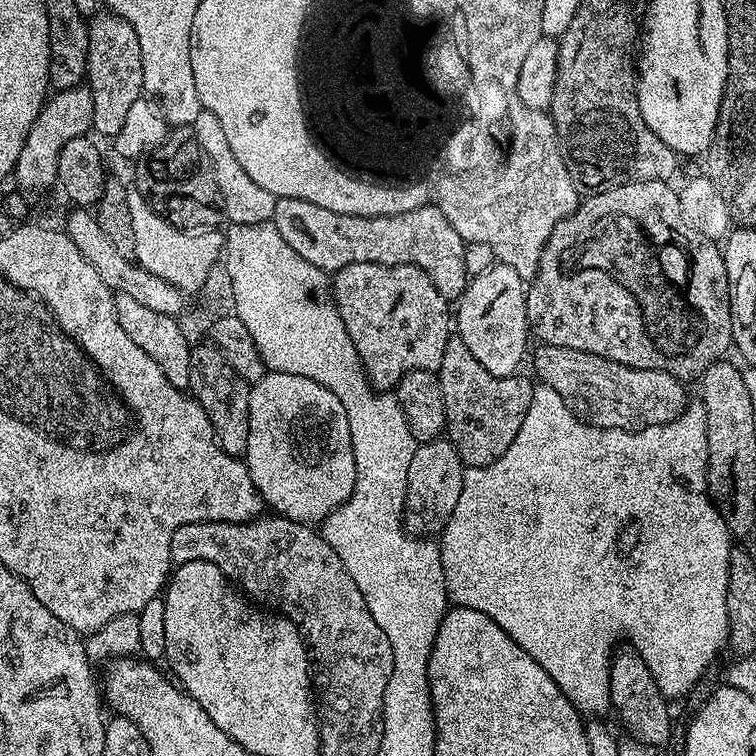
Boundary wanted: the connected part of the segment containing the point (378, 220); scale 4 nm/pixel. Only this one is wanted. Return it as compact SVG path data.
M281 196L274 206L271 221L291 250L329 274L358 262L418 266L449 302L460 297L470 279L468 256L464 253L466 241L436 206L425 206L406 214L355 216L326 210L326 206L314 206L314 202Z

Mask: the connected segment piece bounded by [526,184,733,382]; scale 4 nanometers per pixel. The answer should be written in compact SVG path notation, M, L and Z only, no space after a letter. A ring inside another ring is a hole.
M623 184L622 186L614 186L605 192L599 192L593 196L581 199L580 203L577 204L572 213L570 213L562 222L558 222L558 226L554 226L554 230L550 234L550 238L542 250L542 258L538 264L536 276L530 281L526 288L528 294L528 297L526 298L528 327L531 335L535 337L535 339L537 336L537 341L539 341L540 344L566 346L570 350L582 350L583 352L589 352L590 354L598 354L610 362L618 362L622 366L630 366L631 368L641 368L642 370L662 370L666 374L677 376L681 382L689 382L688 380L692 379L692 381L695 381L697 378L703 376L705 370L709 368L715 360L721 359L721 357L727 353L724 352L727 348L731 349L733 347L732 300L728 297L726 262L723 260L723 262L714 262L714 264L710 264L710 266L708 266L708 270L704 272L704 274L706 274L706 278L704 278L704 280L696 280L696 284L698 284L698 286L702 284L702 290L694 290L694 300L698 300L698 302L696 302L696 306L694 306L694 312L696 312L696 314L692 316L692 320L680 322L680 326L678 326L678 322L674 322L674 328L670 328L670 332L668 332L668 330L662 330L660 326L656 326L656 324L660 324L660 318L658 318L658 320L654 320L654 318L646 318L646 312L640 312L640 310L638 310L638 302L636 302L638 298L636 298L636 296L620 296L622 292L626 292L626 294L628 294L628 292L634 292L634 294L636 294L636 290L634 290L634 288L626 288L626 286L628 286L628 282L626 282L626 274L624 274L624 272L620 272L620 274L616 274L616 272L614 272L616 268L624 268L624 266L622 266L624 262L618 258L618 252L616 252L616 256L614 256L614 248L618 248L618 246L634 246L634 248L640 248L640 246L642 246L636 224L634 224L628 216L624 216L624 208L632 208L632 206L624 206L624 202L626 202L626 200L622 200L622 198L628 198L628 195L630 194L630 200L632 200L632 191L633 188L631 184Z

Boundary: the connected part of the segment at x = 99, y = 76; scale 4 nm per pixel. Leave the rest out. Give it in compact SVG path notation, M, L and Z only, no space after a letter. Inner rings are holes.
M100 10L96 17L87 21L88 26L88 74L86 86L94 98L94 118L91 131L100 136L114 138L118 130L122 130L122 122L126 120L126 113L134 102L142 99L144 79L142 78L142 54L138 46L138 34L134 34L134 26L126 22L121 16L107 10Z

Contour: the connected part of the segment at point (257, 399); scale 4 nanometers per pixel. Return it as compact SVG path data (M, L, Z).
M269 371L263 378L255 381L248 390L248 468L346 468L344 470L344 496L340 504L350 498L356 485L354 466L354 446L350 442L350 422L342 402L326 386L298 374Z

